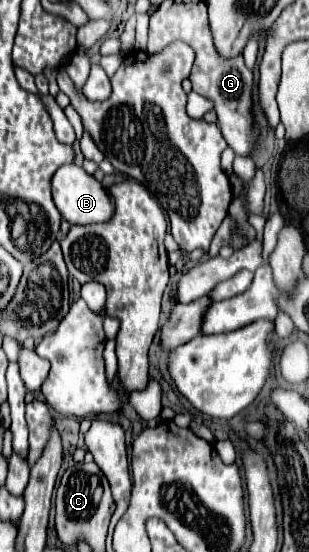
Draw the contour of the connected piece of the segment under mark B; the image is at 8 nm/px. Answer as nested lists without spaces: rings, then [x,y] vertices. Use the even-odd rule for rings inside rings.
[[[66,164],[56,170],[52,178],[52,198],[62,218],[70,224],[100,224],[114,216],[114,202],[104,186],[76,164]]]

